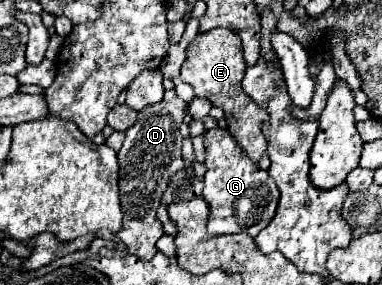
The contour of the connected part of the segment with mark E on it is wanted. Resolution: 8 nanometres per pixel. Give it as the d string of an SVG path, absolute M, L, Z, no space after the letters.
M213 29L207 33L197 33L197 37L189 43L187 57L181 65L181 79L193 87L195 97L209 99L213 105L217 105L225 111L229 131L235 135L241 149L253 161L259 161L267 149L267 139L265 139L261 127L263 127L263 123L269 121L269 113L243 93L241 79L245 75L245 69L247 69L247 65L243 59L239 35L229 29Z

